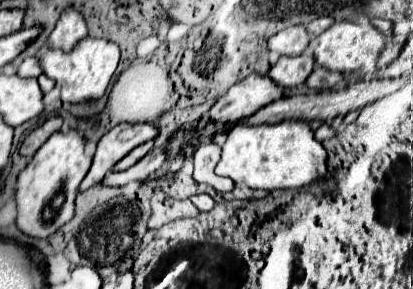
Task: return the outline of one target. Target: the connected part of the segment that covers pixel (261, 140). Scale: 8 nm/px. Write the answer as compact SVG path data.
M287 119L273 125L237 125L229 131L223 143L221 161L215 167L217 175L233 179L235 185L251 189L299 189L317 181L327 171L327 153L313 137L307 121Z

